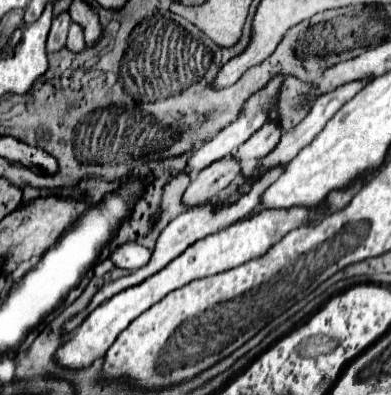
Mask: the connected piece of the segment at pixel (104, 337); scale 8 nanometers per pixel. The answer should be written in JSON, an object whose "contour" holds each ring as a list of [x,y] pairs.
{"contour":[[[279,208],[279,210],[261,210],[253,214],[251,218],[239,220],[233,226],[209,234],[203,240],[197,240],[191,244],[183,254],[179,254],[175,260],[171,260],[165,270],[149,276],[149,280],[143,280],[143,284],[137,284],[133,288],[127,288],[125,292],[119,292],[117,296],[105,300],[105,304],[99,304],[83,322],[81,326],[67,338],[65,346],[57,352],[57,362],[67,368],[85,368],[93,364],[95,358],[103,356],[109,346],[115,342],[119,332],[131,324],[139,314],[145,312],[145,308],[153,306],[157,300],[161,300],[165,294],[169,294],[175,288],[185,286],[191,280],[213,276],[225,270],[231,270],[235,266],[241,266],[249,260],[255,260],[257,256],[265,256],[265,252],[277,244],[287,232],[299,226],[307,226],[305,220],[309,216],[309,208]]]}

